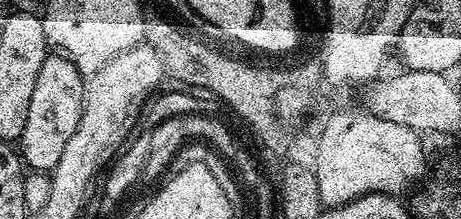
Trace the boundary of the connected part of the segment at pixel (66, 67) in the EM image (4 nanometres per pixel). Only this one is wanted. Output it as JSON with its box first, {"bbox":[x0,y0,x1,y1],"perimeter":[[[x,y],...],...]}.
{"bbox":[17,53,85,173],"perimeter":[[[62,53],[48,54],[47,59],[41,65],[41,73],[37,73],[37,85],[33,88],[33,97],[29,100],[29,117],[25,121],[25,129],[17,140],[21,158],[32,172],[50,173],[55,170],[57,161],[61,161],[61,152],[65,150],[65,144],[69,137],[77,129],[77,121],[81,121],[83,112],[83,85],[85,76]]]}

